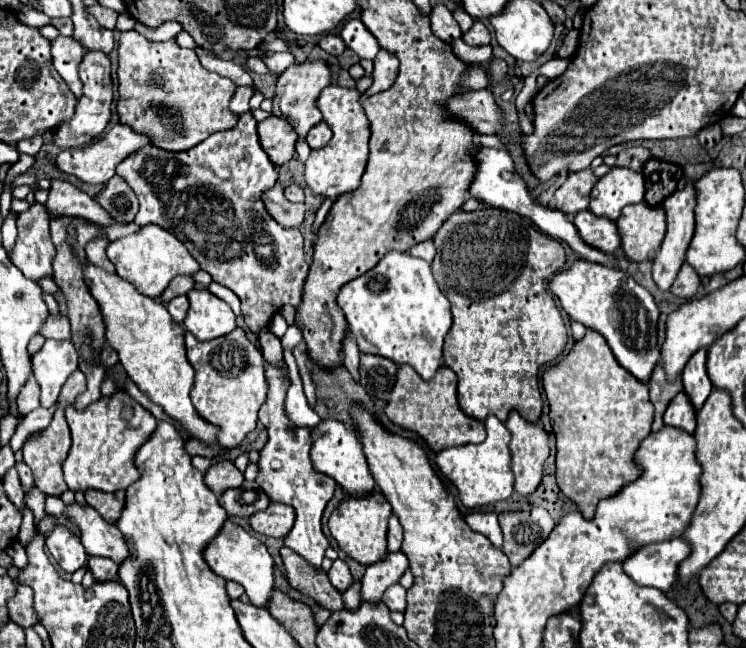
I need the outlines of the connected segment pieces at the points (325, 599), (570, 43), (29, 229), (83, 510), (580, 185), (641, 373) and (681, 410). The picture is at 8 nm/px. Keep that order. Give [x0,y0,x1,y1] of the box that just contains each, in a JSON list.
[[280,547,344,611],[554,29,578,59],[12,203,56,281],[68,503,128,565],[550,169,598,215],[550,259,660,383],[664,391,696,433]]

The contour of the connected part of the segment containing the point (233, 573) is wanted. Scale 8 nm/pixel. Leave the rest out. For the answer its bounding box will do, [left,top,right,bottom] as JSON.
[204,519,274,607]

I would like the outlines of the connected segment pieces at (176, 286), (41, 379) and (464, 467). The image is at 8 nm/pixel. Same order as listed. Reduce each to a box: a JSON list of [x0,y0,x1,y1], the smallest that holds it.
[[160,277,194,305],[32,339,78,407],[436,415,514,507]]

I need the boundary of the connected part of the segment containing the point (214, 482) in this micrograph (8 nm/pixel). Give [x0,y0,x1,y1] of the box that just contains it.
[204,459,244,495]

